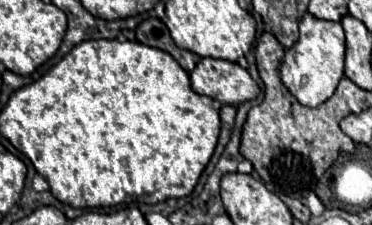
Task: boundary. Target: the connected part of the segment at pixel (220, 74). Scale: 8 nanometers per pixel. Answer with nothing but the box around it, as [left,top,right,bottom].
[190,58,260,106]

